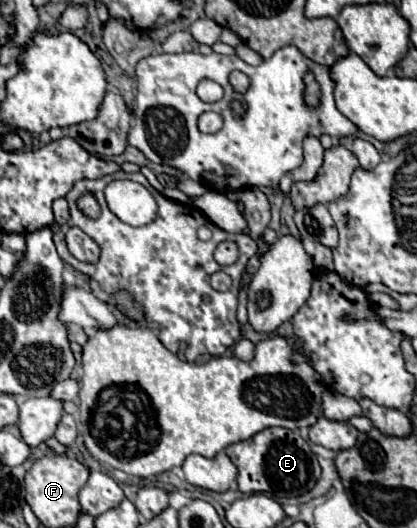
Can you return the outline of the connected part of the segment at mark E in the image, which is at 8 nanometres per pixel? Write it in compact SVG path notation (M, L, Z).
M265 428L249 440L227 446L225 454L239 470L237 484L243 494L263 492L273 498L295 498L309 492L321 476L317 456L311 452L309 444L287 428Z

